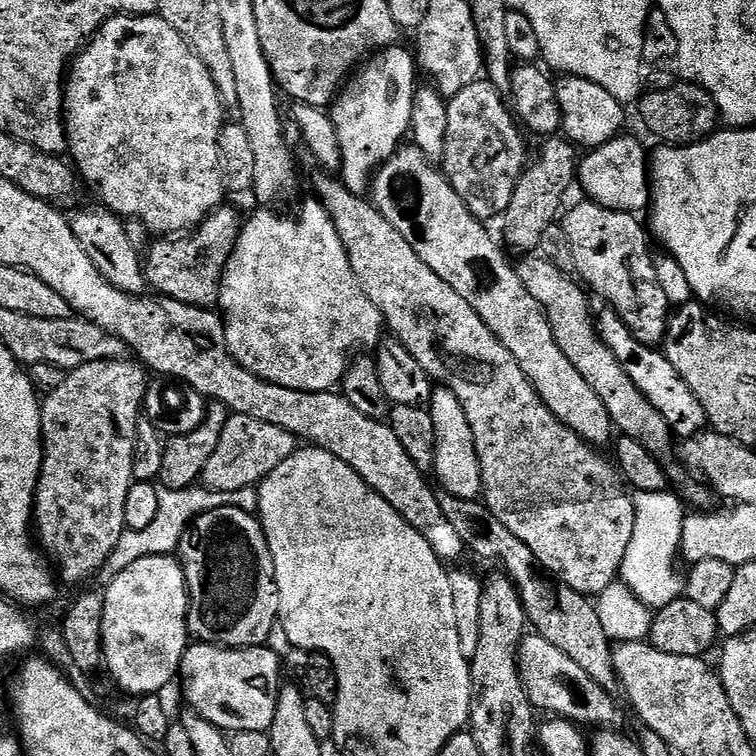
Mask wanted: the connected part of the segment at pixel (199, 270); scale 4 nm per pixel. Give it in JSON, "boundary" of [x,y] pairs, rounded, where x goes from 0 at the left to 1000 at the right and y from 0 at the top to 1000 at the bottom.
{"boundary":[[[303,272],[279,280],[261,302],[231,315],[212,315],[194,329],[193,369],[210,390],[229,392],[258,407],[284,409],[291,401],[291,370],[317,313],[320,286]]]}

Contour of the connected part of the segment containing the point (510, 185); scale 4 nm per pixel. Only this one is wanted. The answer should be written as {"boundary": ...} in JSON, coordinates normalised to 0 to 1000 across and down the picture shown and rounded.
{"boundary":[[[640,103],[597,128],[591,134],[591,151],[585,226],[630,291],[660,290],[696,222],[692,173],[665,126]]]}

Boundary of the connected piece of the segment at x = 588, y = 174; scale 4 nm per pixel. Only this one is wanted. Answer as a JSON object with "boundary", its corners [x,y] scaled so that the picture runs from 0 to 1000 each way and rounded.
{"boundary":[[[832,177],[813,180],[807,188],[782,197],[778,206],[766,213],[765,243],[772,247],[771,257],[779,266],[804,274],[807,278],[847,283],[847,279],[856,276],[860,270],[860,206],[852,202],[852,196]]]}

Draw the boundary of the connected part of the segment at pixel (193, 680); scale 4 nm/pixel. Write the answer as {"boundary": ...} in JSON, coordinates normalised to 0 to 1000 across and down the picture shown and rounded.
{"boundary":[[[259,849],[243,865],[237,898],[243,898],[247,935],[272,955],[283,955],[298,971],[323,967],[353,970],[362,955],[364,934],[373,909],[370,868],[360,854],[292,857]]]}

